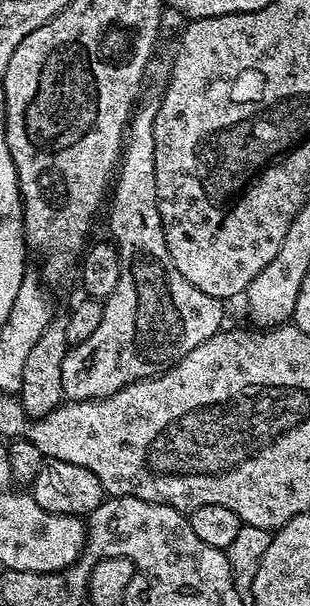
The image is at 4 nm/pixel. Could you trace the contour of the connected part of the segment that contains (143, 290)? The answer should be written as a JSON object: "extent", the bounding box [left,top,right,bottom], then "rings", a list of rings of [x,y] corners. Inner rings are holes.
{"extent":[62,65,225,402],"rings":[[[167,65],[157,68],[156,79],[149,86],[147,83],[127,121],[118,173],[110,190],[112,203],[108,206],[108,230],[120,257],[118,288],[103,303],[98,328],[86,340],[69,348],[62,360],[62,392],[69,402],[95,402],[144,378],[163,374],[182,356],[194,352],[198,344],[220,333],[225,325],[225,303],[198,292],[174,268],[166,248],[154,180],[154,116],[158,116],[168,72]]]}

